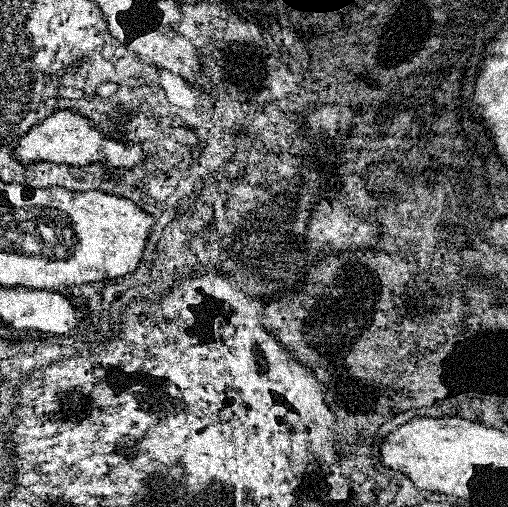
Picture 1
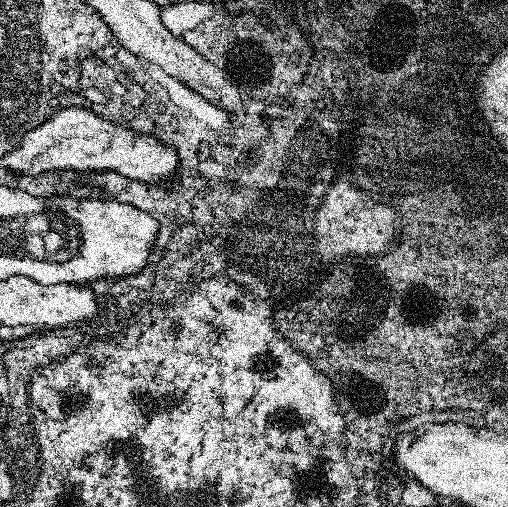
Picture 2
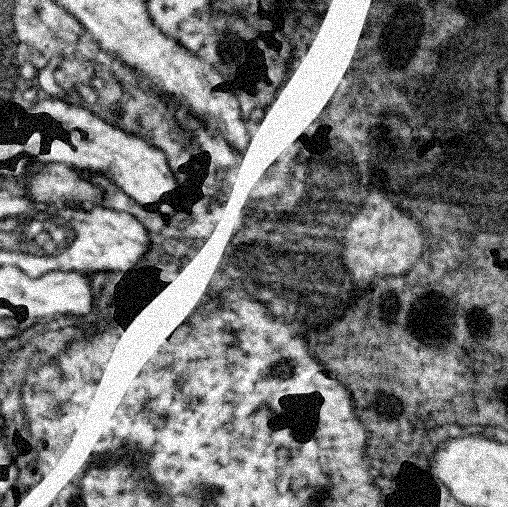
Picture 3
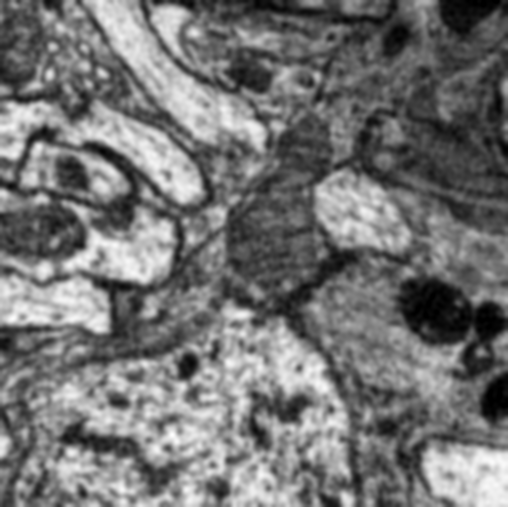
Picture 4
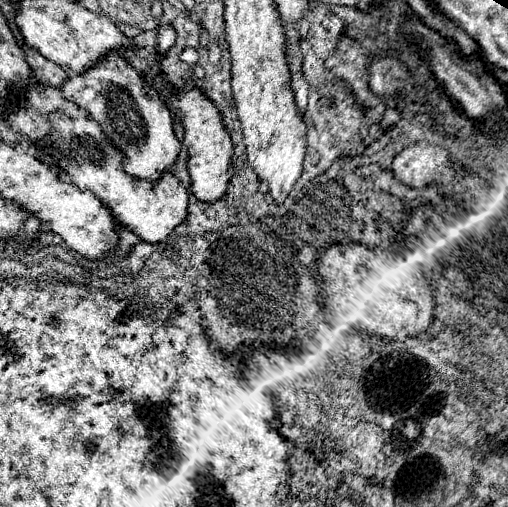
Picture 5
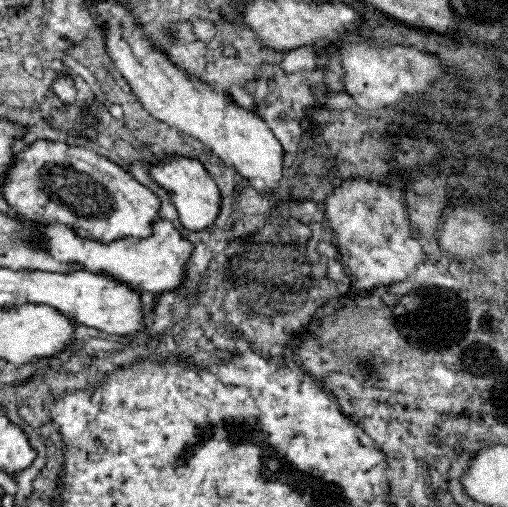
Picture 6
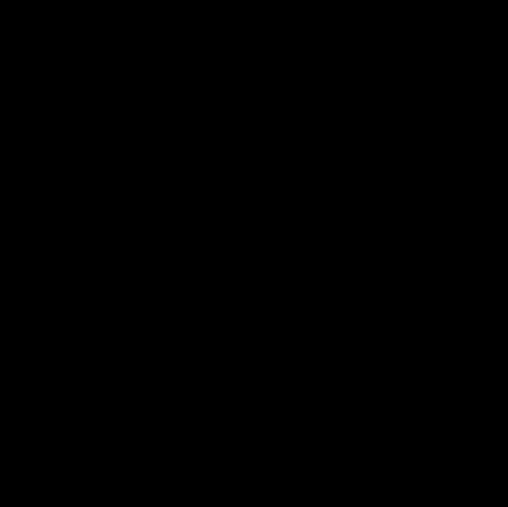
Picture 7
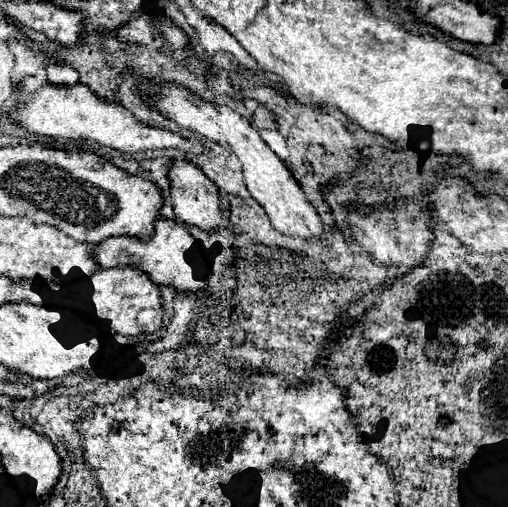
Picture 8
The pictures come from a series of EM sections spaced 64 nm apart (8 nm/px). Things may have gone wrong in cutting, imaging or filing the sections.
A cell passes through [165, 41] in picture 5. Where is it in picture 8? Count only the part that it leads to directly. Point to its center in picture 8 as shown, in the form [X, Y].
[61, 75]

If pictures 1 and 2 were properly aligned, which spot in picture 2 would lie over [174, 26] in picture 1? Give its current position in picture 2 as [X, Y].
[179, 28]

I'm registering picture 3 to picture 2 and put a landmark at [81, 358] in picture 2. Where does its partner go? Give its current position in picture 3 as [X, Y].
[70, 350]

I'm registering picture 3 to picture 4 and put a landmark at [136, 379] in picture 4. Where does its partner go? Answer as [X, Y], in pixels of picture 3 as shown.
[145, 375]

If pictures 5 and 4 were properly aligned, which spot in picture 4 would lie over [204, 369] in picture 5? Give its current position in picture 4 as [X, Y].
[274, 351]

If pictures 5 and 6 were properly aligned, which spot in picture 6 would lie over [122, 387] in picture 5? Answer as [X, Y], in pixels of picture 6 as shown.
[213, 425]

